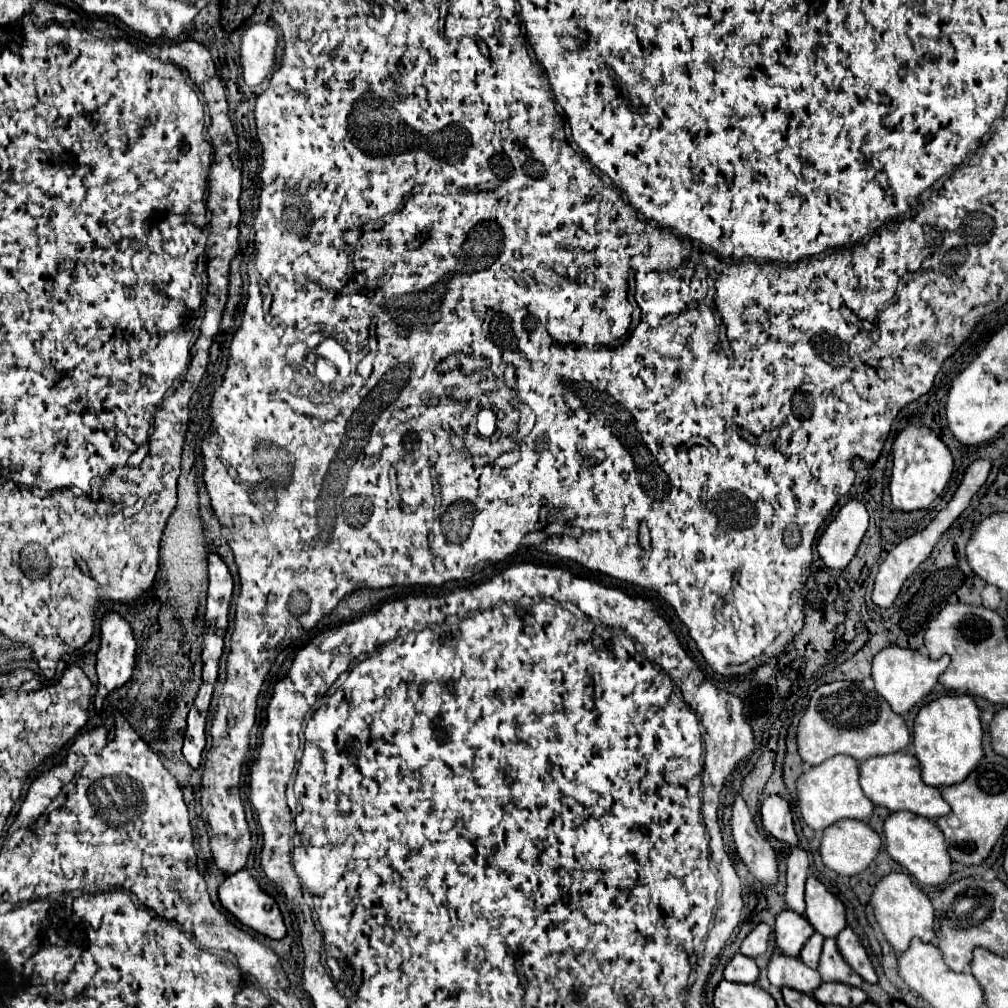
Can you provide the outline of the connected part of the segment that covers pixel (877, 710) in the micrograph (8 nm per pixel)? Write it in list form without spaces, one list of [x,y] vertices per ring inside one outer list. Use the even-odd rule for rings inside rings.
[[[870,680],[868,682],[830,682],[830,684],[818,686],[808,702],[808,708],[806,708],[798,728],[796,728],[798,754],[802,756],[802,762],[808,766],[816,766],[836,754],[846,754],[846,756],[852,756],[854,760],[862,762],[862,760],[876,756],[876,754],[900,752],[906,748],[908,742],[910,742],[910,732],[908,732],[904,718],[894,714],[890,710],[888,702],[882,700],[882,696],[878,696],[872,690]]]

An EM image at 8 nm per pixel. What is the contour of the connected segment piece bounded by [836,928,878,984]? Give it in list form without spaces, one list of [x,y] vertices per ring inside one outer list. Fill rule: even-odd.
[[[844,928],[840,932],[840,936],[836,936],[836,944],[838,944],[838,950],[842,954],[842,958],[846,960],[846,964],[864,980],[864,982],[870,982],[870,984],[876,984],[878,978],[876,978],[876,972],[872,968],[872,962],[868,958],[868,952],[866,948],[862,946],[862,942],[858,940],[858,936],[850,930],[850,928]]]

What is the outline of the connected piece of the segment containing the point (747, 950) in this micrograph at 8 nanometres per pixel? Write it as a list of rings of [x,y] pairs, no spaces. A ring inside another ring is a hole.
[[[760,922],[742,942],[740,946],[740,952],[744,956],[750,956],[750,958],[758,958],[760,954],[764,954],[768,950],[768,942],[770,942],[770,924],[766,922]]]

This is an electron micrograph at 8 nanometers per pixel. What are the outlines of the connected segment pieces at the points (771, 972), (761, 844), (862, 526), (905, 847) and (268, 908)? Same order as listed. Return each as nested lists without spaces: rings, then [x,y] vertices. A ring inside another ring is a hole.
[[[772,954],[768,964],[768,980],[778,988],[794,988],[802,994],[812,994],[818,984],[822,984],[816,970],[804,966],[798,958],[790,958],[784,954]]]
[[[740,792],[734,796],[730,824],[738,856],[742,858],[750,874],[762,884],[774,884],[778,878],[778,862],[774,858],[774,850],[754,824],[748,804],[744,802]]]
[[[858,500],[846,502],[818,540],[818,554],[828,568],[846,568],[868,528],[866,506]]]
[[[892,812],[884,820],[884,842],[888,856],[908,870],[912,878],[920,884],[942,884],[950,876],[950,856],[946,852],[946,842],[934,820],[916,816],[912,812]]]
[[[244,868],[240,872],[236,872],[234,876],[226,876],[226,880],[222,882],[222,886],[218,888],[218,896],[220,896],[220,902],[222,906],[234,914],[242,924],[250,926],[252,930],[256,930],[258,934],[264,934],[272,940],[280,940],[284,938],[286,934],[286,926],[284,926],[284,920],[282,920],[282,914],[280,914],[280,908],[278,904],[274,902],[272,896],[268,896],[266,892],[260,890],[258,882],[252,878],[252,874]]]

